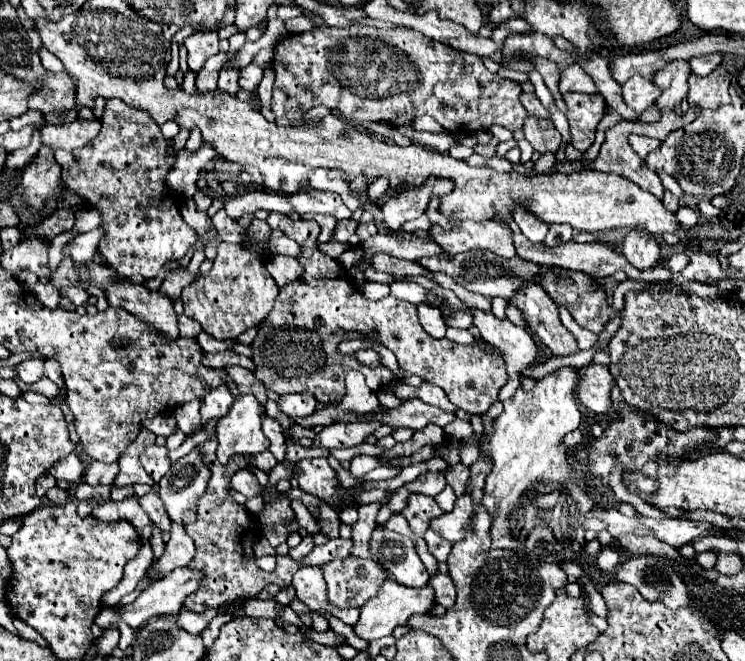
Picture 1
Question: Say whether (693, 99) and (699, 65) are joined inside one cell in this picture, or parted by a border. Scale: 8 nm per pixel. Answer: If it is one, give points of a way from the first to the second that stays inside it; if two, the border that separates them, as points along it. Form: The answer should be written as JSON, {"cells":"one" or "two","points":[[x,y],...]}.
{"cells":"two","points":[[691,74],[696,74],[699,76],[709,75],[710,73],[712,73],[714,69],[716,69],[716,67],[718,67],[718,65],[721,64]]}

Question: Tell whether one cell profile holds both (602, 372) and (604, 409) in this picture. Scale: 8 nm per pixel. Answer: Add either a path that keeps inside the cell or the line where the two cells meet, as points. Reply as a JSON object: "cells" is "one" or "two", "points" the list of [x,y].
{"cells":"one","points":[[603,390]]}

